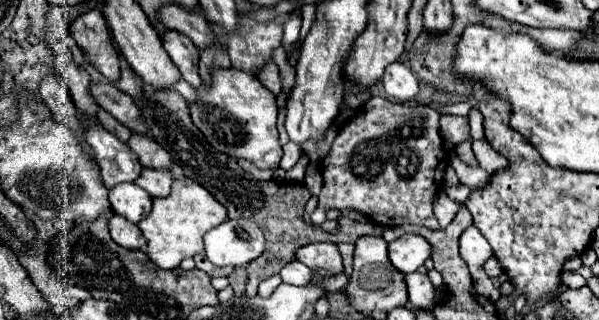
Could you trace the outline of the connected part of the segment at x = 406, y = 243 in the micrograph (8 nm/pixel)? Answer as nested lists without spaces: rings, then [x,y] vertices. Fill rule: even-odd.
[[[405,234],[399,240],[389,242],[389,258],[397,270],[409,274],[431,258],[431,246],[421,234]]]

